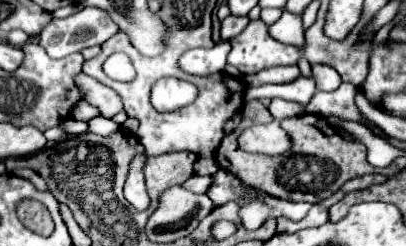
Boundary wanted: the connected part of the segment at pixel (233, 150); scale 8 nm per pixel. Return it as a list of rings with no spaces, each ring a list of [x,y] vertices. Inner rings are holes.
[[[250,101],[244,105],[244,121],[232,135],[224,136],[216,152],[216,161],[222,169],[228,169],[238,179],[244,179],[248,185],[258,185],[266,193],[286,201],[308,201],[316,203],[316,199],[326,199],[334,191],[338,191],[346,181],[354,177],[362,177],[366,173],[382,173],[382,169],[372,167],[366,161],[366,145],[364,143],[348,143],[344,141],[336,127],[330,127],[326,117],[318,115],[300,115],[292,119],[282,119],[280,125],[294,139],[294,149],[288,155],[270,157],[270,155],[252,155],[238,147],[238,135],[248,127],[256,124],[268,124],[272,115],[264,103]],[[312,191],[312,193],[310,193]]]

